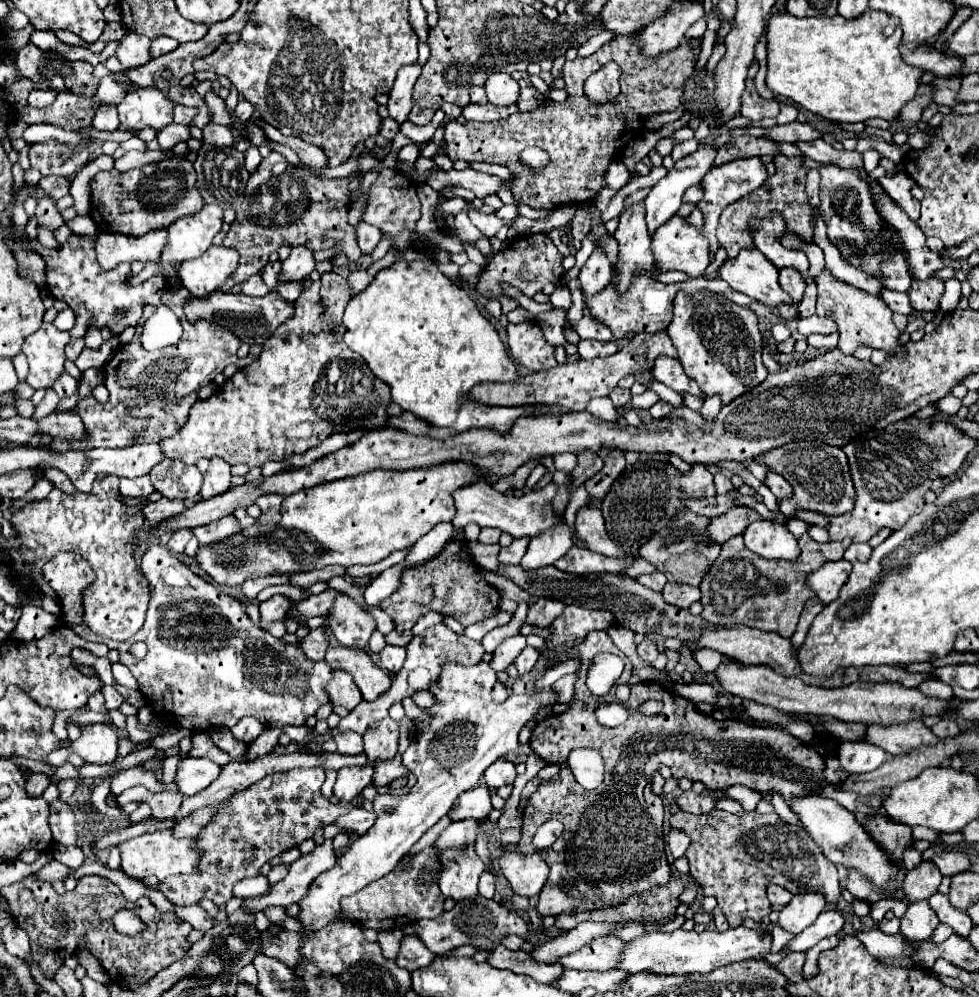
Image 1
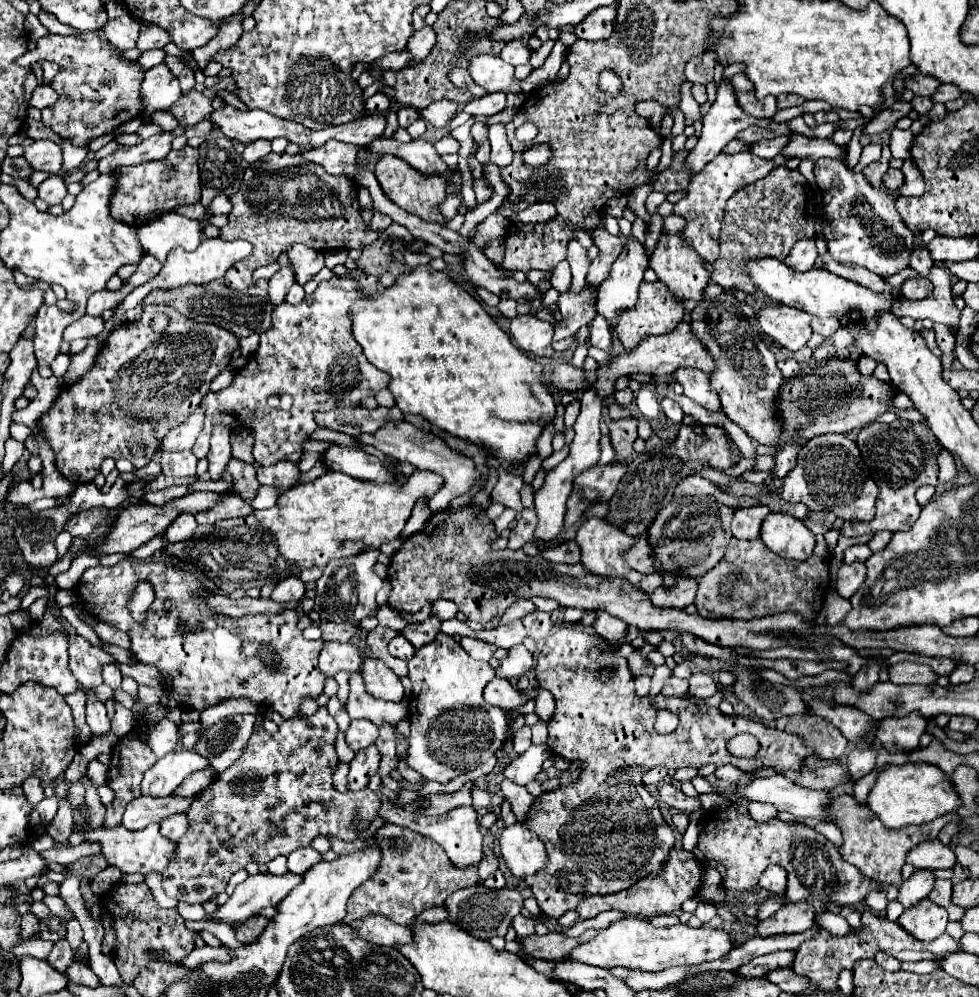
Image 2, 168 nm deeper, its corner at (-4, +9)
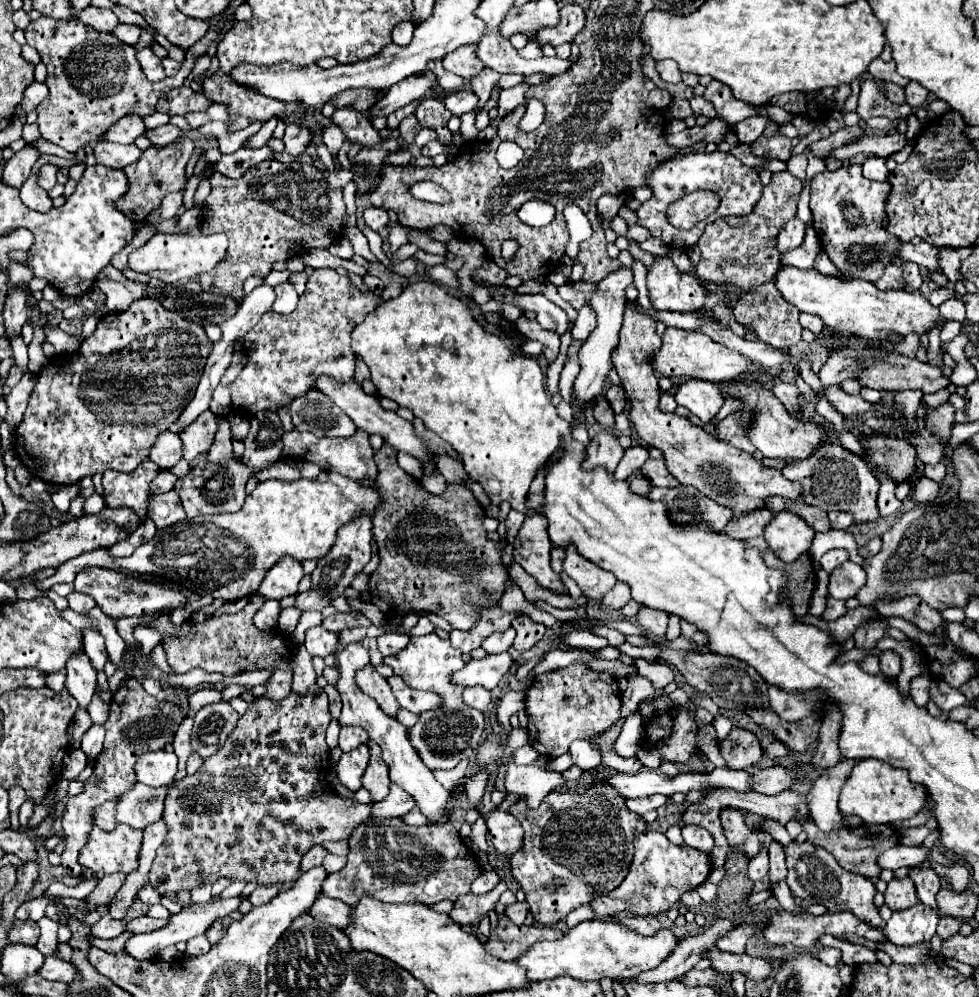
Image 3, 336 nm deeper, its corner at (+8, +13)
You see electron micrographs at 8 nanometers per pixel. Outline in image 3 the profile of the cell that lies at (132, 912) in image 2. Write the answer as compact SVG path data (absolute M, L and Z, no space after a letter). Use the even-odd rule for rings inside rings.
M134 898L132 906L128 908L128 914L126 914L122 920L124 920L124 922L130 922L130 920L134 920L134 918L138 918L138 916L146 916L148 910L150 910L150 904L144 904L140 898Z

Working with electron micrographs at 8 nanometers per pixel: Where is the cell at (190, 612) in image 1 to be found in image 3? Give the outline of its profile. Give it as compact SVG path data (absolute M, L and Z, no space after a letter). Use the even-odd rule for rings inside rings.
M252 594L250 602L246 604L244 610L240 610L238 614L224 614L224 616L210 616L204 622L182 622L180 626L176 626L170 620L170 614L160 614L156 620L152 620L150 624L142 624L146 628L152 630L160 630L162 640L160 644L164 646L166 652L166 660L168 666L176 672L176 674L186 674L192 668L202 668L206 672L220 672L224 676L238 676L244 672L254 672L254 670L272 670L268 682L266 682L266 692L264 696L268 696L268 700L284 700L284 696L290 694L290 686L292 686L292 668L290 668L290 646L286 644L284 634L280 634L278 630L258 630L252 622L254 614L260 610L260 606L266 600L262 596Z

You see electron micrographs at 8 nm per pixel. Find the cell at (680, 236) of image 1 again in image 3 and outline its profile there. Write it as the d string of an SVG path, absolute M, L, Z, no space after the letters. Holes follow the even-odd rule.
M658 256L648 268L648 292L658 310L694 312L704 306L706 290L690 274L680 272L670 256Z

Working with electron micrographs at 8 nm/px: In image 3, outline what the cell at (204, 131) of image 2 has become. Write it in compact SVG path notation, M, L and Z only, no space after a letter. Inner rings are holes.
M164 124L164 126L160 126L160 128L148 130L146 136L150 138L150 142L152 142L154 146L164 146L164 144L174 142L180 134L184 134L182 128L178 128L178 126L174 126L174 124Z

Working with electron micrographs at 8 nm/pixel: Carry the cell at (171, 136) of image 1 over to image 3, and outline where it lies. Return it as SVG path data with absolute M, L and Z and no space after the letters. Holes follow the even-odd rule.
M98 142L94 156L98 164L124 168L140 158L142 150L136 144L116 144L116 142Z

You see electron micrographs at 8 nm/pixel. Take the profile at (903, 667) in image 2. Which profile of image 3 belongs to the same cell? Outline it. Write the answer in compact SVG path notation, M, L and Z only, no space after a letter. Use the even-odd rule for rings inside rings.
M892 650L888 652L882 652L880 654L880 668L882 672L888 676L888 678L896 678L900 674L900 668L902 668L902 662L900 662L900 656Z

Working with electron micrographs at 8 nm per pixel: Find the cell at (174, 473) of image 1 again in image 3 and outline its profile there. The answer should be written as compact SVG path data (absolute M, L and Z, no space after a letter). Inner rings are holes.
M172 430L162 432L158 436L158 440L154 442L152 450L150 450L150 460L154 464L158 464L160 470L168 470L180 458L182 458L182 440L180 440L180 436Z

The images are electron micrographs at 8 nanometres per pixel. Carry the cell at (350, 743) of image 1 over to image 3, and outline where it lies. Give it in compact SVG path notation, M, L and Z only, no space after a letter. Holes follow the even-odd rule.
M342 726L338 746L340 746L342 752L350 752L350 750L358 748L360 744L364 744L366 740L368 740L368 734L362 728L358 728L358 726Z

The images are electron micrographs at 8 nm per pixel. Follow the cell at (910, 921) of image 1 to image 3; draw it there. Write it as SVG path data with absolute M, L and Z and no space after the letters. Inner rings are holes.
M918 902L914 908L894 912L884 926L884 934L896 946L912 946L928 942L936 934L936 926L936 910Z

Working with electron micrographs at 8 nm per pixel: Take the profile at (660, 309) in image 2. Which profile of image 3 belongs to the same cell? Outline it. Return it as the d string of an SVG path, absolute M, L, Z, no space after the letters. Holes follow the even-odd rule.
M632 304L626 306L626 320L620 328L618 346L612 352L612 364L622 380L624 390L632 402L630 420L634 424L636 436L646 442L648 446L660 448L666 456L668 470L678 478L680 484L688 484L698 488L704 496L712 498L714 502L732 508L734 512L750 512L764 506L766 496L782 494L784 498L798 498L800 484L790 482L778 470L770 470L762 466L762 462L754 460L748 452L742 452L726 442L716 440L712 434L702 430L700 426L692 424L678 414L662 414L658 410L658 378L654 370L644 362L648 356L660 348L660 336L656 334L656 320L644 312L636 312Z

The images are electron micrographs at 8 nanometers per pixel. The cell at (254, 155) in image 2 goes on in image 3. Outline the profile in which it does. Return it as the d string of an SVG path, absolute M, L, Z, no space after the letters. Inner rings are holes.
M270 118L268 122L264 122L262 128L244 142L244 146L246 146L246 148L262 148L262 146L272 138L272 132L274 132L276 124L278 124L276 118Z

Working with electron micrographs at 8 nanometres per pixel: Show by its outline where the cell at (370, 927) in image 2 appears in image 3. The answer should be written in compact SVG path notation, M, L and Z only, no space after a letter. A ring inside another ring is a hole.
M318 896L318 900L314 902L314 906L310 908L310 914L320 920L320 922L326 922L334 928L348 928L354 920L354 912L348 904L344 904L342 900L336 900L336 898L328 898L328 896Z

